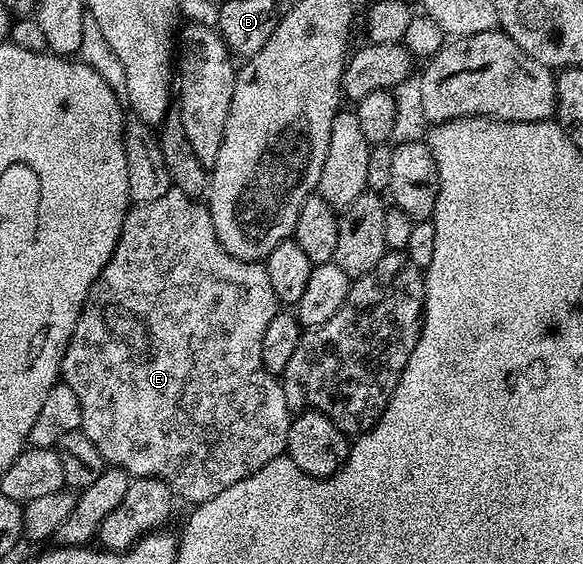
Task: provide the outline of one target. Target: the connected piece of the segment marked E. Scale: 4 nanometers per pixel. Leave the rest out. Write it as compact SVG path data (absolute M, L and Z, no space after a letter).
M174 187L169 188L167 195L163 195L159 199L151 199L151 203L143 203L142 205L134 204L130 208L129 214L123 219L123 231L119 231L119 243L115 243L115 251L111 255L107 267L103 267L101 277L91 287L89 298L85 301L85 305L81 309L77 326L71 335L69 346L61 360L60 380L67 387L71 387L71 391L75 391L75 395L78 396L79 405L83 411L80 432L85 433L87 439L91 439L91 443L95 443L95 447L99 447L99 455L103 455L106 466L122 469L123 472L129 474L130 478L158 477L159 479L163 479L172 487L174 498L181 500L182 497L183 500L190 501L190 506L193 507L202 505L207 499L215 499L215 495L227 491L227 487L231 487L234 483L239 483L243 479L247 479L247 475L255 475L255 471L259 471L259 467L271 463L271 459L280 457L285 453L285 448L287 447L287 431L289 430L289 422L291 420L291 410L287 399L283 395L283 387L281 386L280 380L267 371L267 368L263 365L262 358L263 335L266 334L267 325L271 322L271 319L275 318L277 312L279 312L279 302L275 291L271 289L271 279L267 279L267 271L265 270L264 264L259 261L240 261L224 249L219 243L219 235L215 235L215 223L211 223L208 204L189 197L184 191Z

